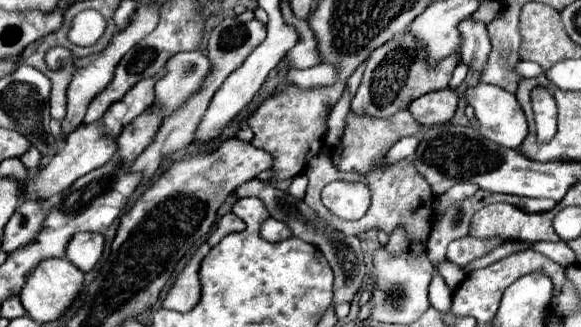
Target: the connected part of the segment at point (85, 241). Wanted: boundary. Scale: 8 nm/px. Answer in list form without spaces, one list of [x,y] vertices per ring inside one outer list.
[[[79,232],[75,238],[71,238],[71,244],[67,244],[67,258],[83,272],[89,272],[97,260],[101,258],[105,238],[103,234],[91,234],[91,232]]]

